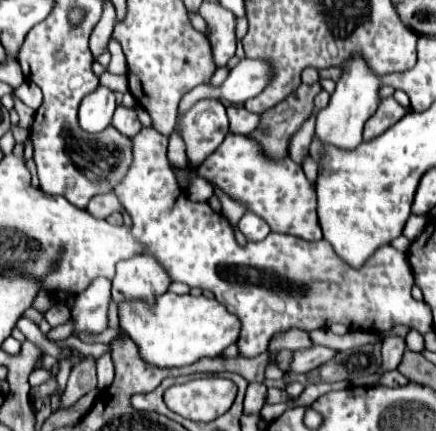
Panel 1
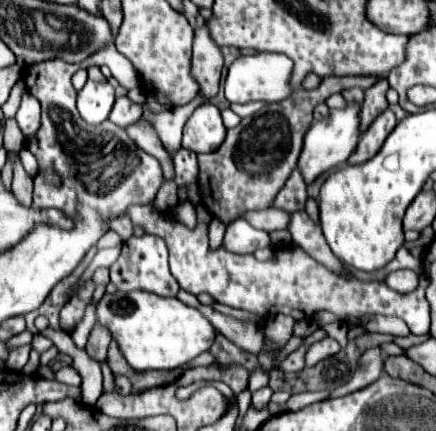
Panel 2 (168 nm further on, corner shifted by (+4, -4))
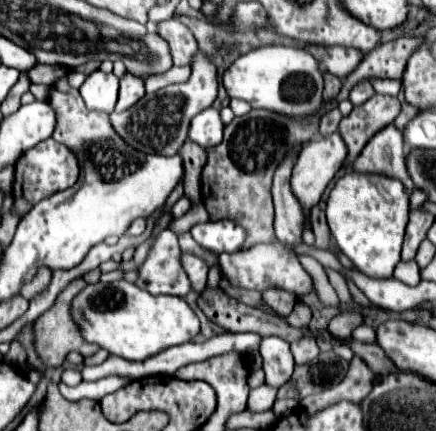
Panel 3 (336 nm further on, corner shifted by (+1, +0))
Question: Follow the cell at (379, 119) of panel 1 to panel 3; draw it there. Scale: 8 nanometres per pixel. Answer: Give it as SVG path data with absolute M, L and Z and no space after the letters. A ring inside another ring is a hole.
M394 123L386 125L366 143L362 153L352 163L352 169L362 173L384 173L400 179L406 185L408 193L414 189L414 183L406 171L402 131Z

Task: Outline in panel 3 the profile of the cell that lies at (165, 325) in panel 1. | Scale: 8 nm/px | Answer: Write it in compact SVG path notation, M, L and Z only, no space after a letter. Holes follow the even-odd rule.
M128 281L88 285L74 299L72 311L86 341L130 361L144 361L168 347L190 343L200 333L196 313L182 297L152 295Z

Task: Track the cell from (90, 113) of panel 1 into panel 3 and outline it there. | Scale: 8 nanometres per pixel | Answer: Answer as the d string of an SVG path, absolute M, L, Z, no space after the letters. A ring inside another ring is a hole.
M98 69L86 77L80 87L80 95L88 109L112 113L118 99L118 77L114 73L102 73Z

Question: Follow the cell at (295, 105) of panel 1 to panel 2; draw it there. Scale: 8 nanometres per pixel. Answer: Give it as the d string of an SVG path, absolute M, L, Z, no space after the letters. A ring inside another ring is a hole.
M355 75L355 77L325 77L323 83L313 89L307 91L303 87L295 89L295 93L291 97L287 97L285 101L279 103L271 103L265 105L261 111L257 111L253 117L245 117L241 119L241 123L233 129L227 131L227 137L223 141L223 145L211 153L201 153L197 155L199 161L199 179L197 179L197 187L199 187L199 197L203 207L207 207L207 211L221 219L225 225L235 221L237 217L241 217L245 211L261 211L261 209L269 209L277 197L277 193L281 191L281 187L285 185L285 181L289 179L291 171L297 167L297 159L303 147L303 137L307 133L307 129L313 123L313 109L319 103L325 103L325 99L329 95L335 93L343 93L345 89L351 87L361 87L361 89L369 89L371 83L377 83L379 79L375 75Z

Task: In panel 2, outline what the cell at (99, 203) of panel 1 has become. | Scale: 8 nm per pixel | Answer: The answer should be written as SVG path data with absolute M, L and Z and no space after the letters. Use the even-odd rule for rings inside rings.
M127 215L115 217L111 225L113 225L113 231L117 231L121 235L123 241L127 241L129 237L133 237L133 223L131 223L131 219Z

